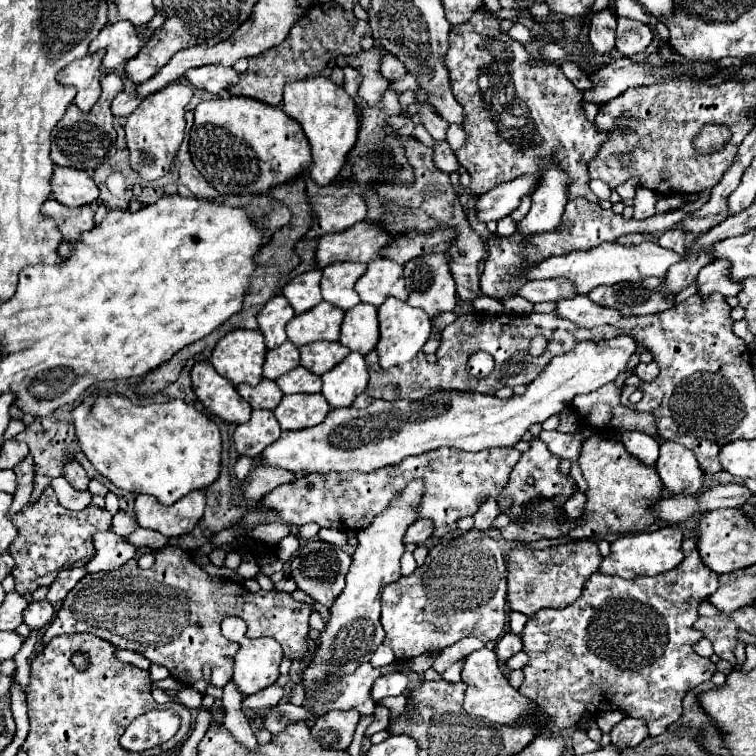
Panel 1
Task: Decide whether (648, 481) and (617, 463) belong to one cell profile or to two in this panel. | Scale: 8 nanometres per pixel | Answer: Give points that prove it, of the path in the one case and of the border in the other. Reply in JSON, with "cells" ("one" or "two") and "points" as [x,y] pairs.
{"cells":"one","points":[[633,471]]}

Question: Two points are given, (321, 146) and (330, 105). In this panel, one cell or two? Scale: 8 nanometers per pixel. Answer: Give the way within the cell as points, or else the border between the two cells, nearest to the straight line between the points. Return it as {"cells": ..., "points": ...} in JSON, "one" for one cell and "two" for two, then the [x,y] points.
{"cells":"one","points":[[317,127]]}

